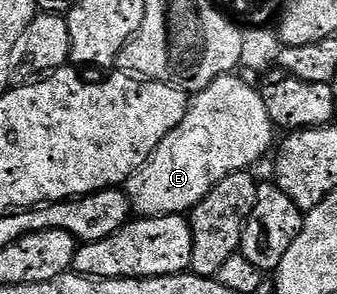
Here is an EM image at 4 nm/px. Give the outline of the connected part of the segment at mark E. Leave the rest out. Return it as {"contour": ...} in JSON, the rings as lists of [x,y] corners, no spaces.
{"contour":[[[236,74],[224,75],[211,85],[192,96],[189,111],[179,121],[179,125],[167,137],[163,137],[161,144],[147,157],[147,161],[123,185],[123,190],[129,196],[130,208],[142,219],[154,219],[164,215],[185,215],[219,185],[219,181],[237,171],[249,171],[252,163],[257,163],[274,146],[273,134],[275,128],[271,117],[267,113],[267,105],[263,105],[263,97],[256,86],[253,87],[243,80],[237,79]]]}

